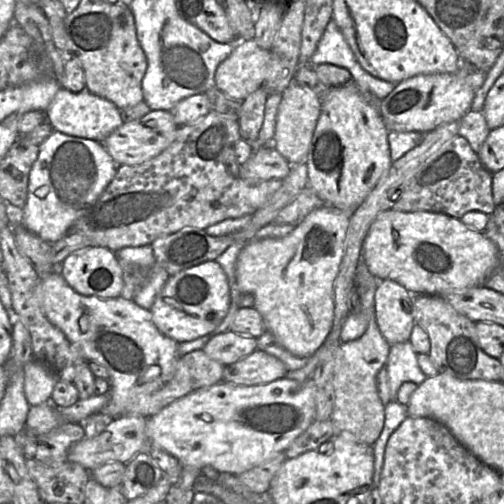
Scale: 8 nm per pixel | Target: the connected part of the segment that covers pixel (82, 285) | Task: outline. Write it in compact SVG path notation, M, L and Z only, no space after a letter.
M91 246L70 254L59 266L59 272L81 295L116 298L123 289L124 265L106 247Z

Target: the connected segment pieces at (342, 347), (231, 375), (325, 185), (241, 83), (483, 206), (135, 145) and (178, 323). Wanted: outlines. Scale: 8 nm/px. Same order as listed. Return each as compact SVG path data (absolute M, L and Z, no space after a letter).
M375 304L373 318L370 318L365 333L358 339L341 342L335 351L334 360L334 406L331 421L335 434L350 434L356 440L372 445L378 439L384 425L385 404L381 401L377 388L377 374L385 366L391 345L381 334L375 319Z
M255 349L242 359L225 366L223 381L236 385L260 385L284 378L287 371L277 357Z
M355 83L330 87L321 99L320 115L307 154L308 186L325 204L353 214L392 164L388 133L379 110L364 99Z
M239 40L231 55L216 69L216 87L229 97L243 101L262 87L270 59L270 49L261 48L255 40Z
M457 135L418 167L392 209L402 212L439 212L458 219L469 211L492 215L497 207L493 200L492 175L469 142Z
M153 110L140 119L122 123L101 143L117 165L138 165L162 153L174 141L178 127L171 111Z
M208 260L170 275L149 310L160 332L179 343L212 332L227 314L229 306L227 276L216 260Z

